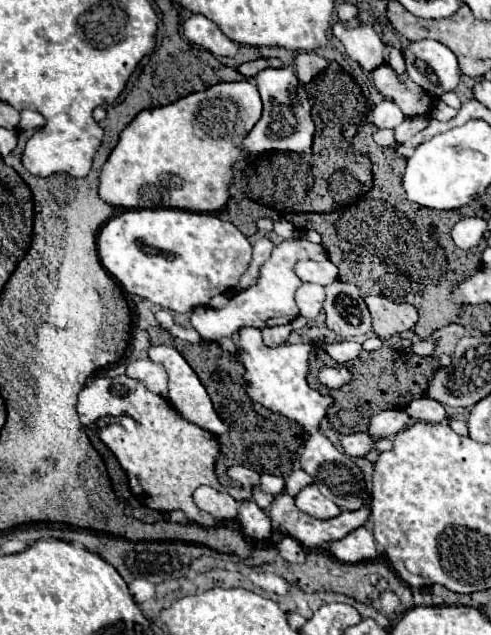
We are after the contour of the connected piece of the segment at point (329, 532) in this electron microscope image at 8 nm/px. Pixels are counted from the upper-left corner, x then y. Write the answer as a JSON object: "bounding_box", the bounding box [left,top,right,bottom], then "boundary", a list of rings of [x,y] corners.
{"bounding_box":[268,494,370,548],"boundary":[[[288,494],[278,496],[278,498],[272,502],[272,508],[270,508],[268,514],[270,514],[273,529],[280,529],[283,534],[296,538],[300,544],[304,544],[304,546],[308,546],[308,548],[316,548],[316,546],[322,546],[324,542],[332,542],[332,540],[344,538],[344,536],[350,534],[352,530],[360,528],[360,526],[368,520],[368,516],[370,516],[368,508],[364,506],[364,508],[360,508],[358,512],[342,512],[340,516],[336,516],[336,518],[332,518],[332,520],[318,520],[318,518],[312,518],[310,514],[298,510],[296,504],[294,504],[294,498],[288,496]]]}

